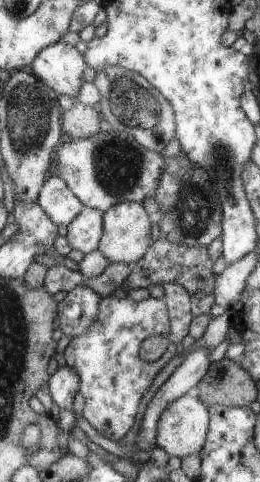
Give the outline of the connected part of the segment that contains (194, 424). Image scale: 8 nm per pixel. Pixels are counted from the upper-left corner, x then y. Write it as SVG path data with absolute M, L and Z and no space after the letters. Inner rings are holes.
M195 392L180 396L178 400L170 402L160 412L160 420L156 424L157 446L164 449L170 457L179 457L180 459L190 456L190 454L201 453L208 435L208 416L210 416L208 408L200 402Z

